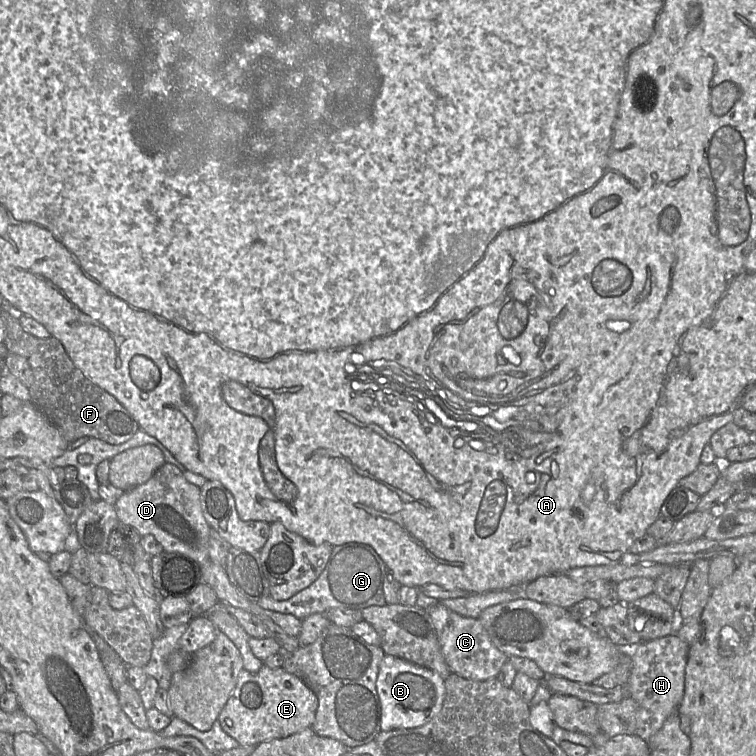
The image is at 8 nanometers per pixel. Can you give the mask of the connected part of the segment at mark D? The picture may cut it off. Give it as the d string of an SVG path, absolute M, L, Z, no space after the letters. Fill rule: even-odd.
M164 463L146 482L131 490L124 491L116 501L115 510L119 523L131 526L139 535L152 535L160 543L164 552L179 553L203 565L209 559L210 526L202 513L200 488L188 482L183 472L173 464Z

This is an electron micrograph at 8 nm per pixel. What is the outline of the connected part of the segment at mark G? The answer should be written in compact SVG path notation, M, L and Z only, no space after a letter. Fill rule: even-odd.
M348 542L332 547L323 571L308 587L287 600L277 601L267 596L258 600L257 604L264 609L291 614L300 620L315 613L325 615L333 608L361 611L370 606L385 606L383 582L387 571L385 562L370 545Z

